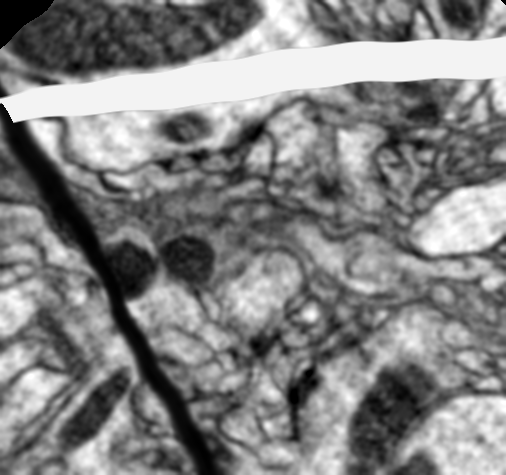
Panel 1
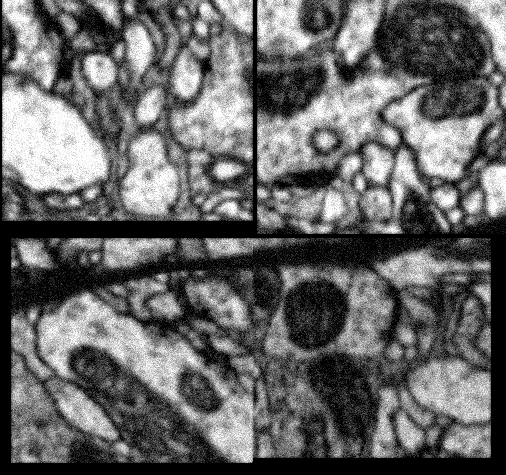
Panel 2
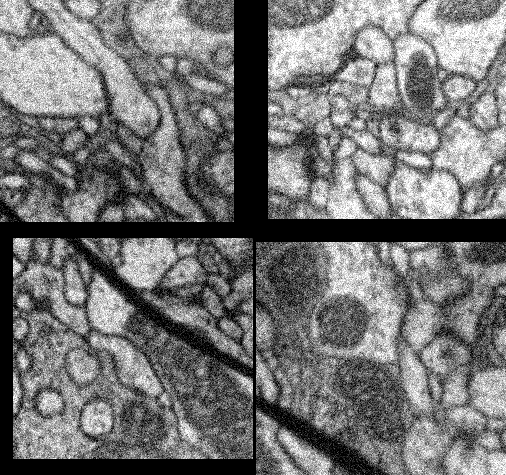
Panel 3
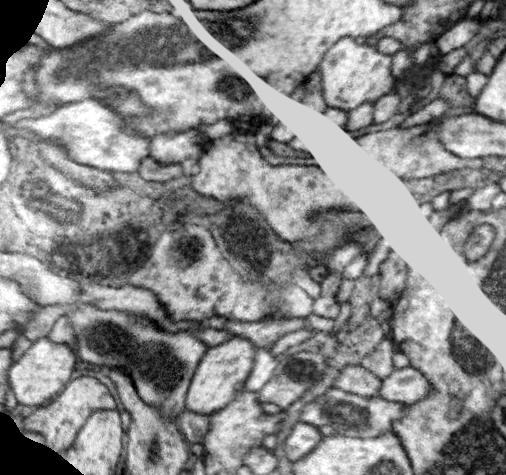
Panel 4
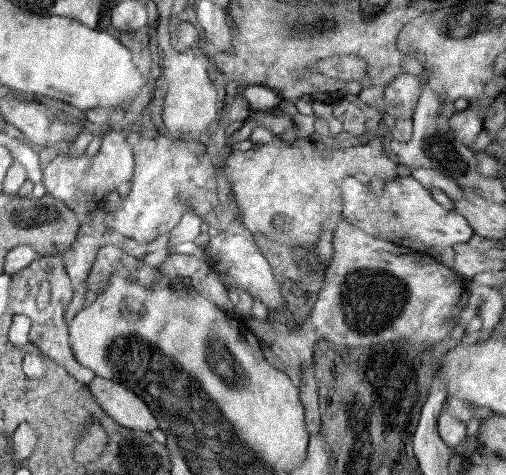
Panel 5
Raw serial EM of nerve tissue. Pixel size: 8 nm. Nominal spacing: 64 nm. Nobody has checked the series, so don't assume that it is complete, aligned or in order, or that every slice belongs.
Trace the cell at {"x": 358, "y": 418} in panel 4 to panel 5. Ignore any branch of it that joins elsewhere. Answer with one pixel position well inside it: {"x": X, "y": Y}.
{"x": 433, "y": 147}

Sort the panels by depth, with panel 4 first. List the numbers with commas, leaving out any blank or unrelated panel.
4, 3, 1, 2, 5

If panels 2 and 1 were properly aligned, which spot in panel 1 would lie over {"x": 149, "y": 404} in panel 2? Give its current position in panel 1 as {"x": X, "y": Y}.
{"x": 183, "y": 44}

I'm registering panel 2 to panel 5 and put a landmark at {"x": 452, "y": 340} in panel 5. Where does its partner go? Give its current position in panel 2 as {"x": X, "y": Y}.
{"x": 393, "y": 354}

